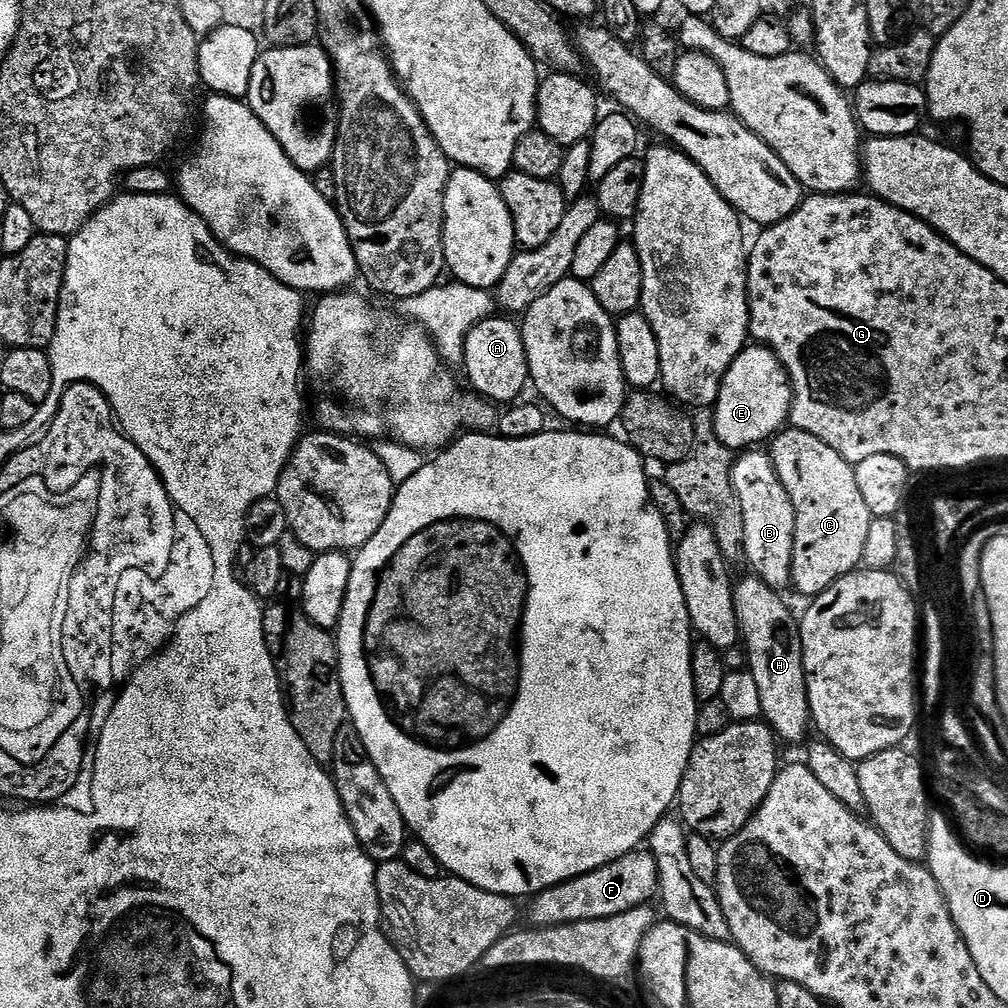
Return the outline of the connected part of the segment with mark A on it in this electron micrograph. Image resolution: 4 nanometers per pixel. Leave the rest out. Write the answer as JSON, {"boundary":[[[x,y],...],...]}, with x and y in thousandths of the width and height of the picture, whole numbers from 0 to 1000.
{"boundary":[[[485,315],[472,321],[460,336],[458,362],[464,368],[464,377],[469,386],[485,399],[504,403],[515,398],[520,384],[526,381],[523,349],[520,346],[519,331],[512,321],[504,317]]]}

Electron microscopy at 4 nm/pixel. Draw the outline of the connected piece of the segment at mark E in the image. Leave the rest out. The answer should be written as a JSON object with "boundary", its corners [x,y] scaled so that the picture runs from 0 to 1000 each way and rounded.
{"boundary":[[[761,343],[749,344],[740,344],[718,369],[708,402],[710,433],[725,446],[757,441],[758,436],[769,434],[779,424],[786,407],[788,390],[774,354]]]}

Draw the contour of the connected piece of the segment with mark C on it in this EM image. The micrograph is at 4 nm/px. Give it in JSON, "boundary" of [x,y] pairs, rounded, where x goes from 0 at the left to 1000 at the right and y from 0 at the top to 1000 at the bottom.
{"boundary":[[[782,423],[765,440],[768,466],[784,492],[790,515],[785,578],[796,590],[809,593],[831,572],[854,563],[855,538],[859,538],[862,531],[866,512],[851,486],[848,463],[819,438],[808,431]]]}

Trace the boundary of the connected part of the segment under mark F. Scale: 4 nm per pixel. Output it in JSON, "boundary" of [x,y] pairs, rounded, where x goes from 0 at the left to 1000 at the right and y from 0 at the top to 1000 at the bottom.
{"boundary":[[[639,844],[622,845],[601,859],[593,859],[554,879],[546,879],[540,885],[533,885],[526,893],[527,916],[533,921],[549,921],[578,913],[609,911],[609,907],[621,907],[630,901],[640,900],[643,892],[652,888],[656,868],[652,850]]]}

